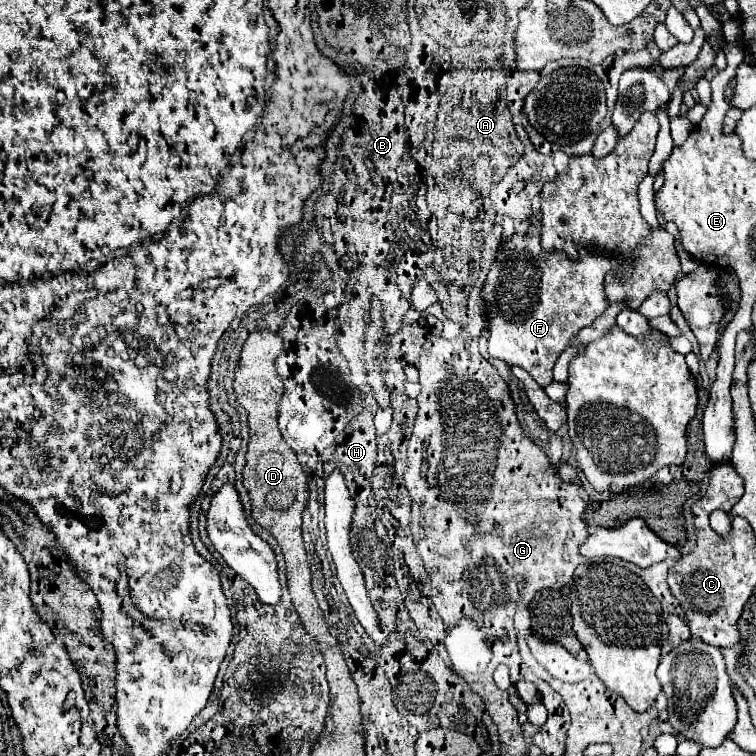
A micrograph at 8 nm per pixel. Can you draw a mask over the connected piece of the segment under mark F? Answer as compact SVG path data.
M539 210L531 212L527 224L531 224L527 232L515 234L497 250L495 264L483 286L483 300L489 306L487 312L493 314L489 354L505 360L511 366L525 368L535 378L535 382L545 388L547 384L553 382L553 366L559 354L569 346L571 338L575 338L579 330L591 326L593 320L605 312L607 302L603 278L609 272L609 262L605 262L605 258L597 258L591 254L585 254L587 258L585 260L581 258L581 262L569 262L565 254L545 254L539 244Z

